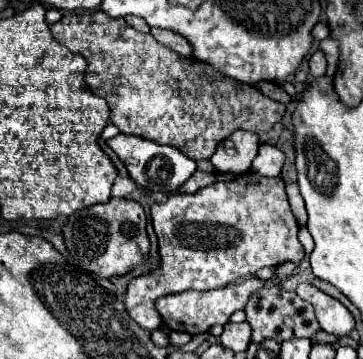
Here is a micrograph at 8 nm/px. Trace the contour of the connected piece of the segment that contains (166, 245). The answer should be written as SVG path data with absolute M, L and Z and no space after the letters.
M242 173L232 181L218 181L208 185L194 195L170 195L164 203L152 205L152 225L158 235L160 245L160 269L148 277L138 277L130 281L124 305L134 323L144 327L146 331L154 331L162 325L162 317L158 315L154 303L160 295L168 295L174 291L208 291L226 287L242 277L252 277L262 267L278 267L282 263L300 263L306 255L298 241L298 223L290 211L288 195L284 189L282 177L262 177L258 173Z

